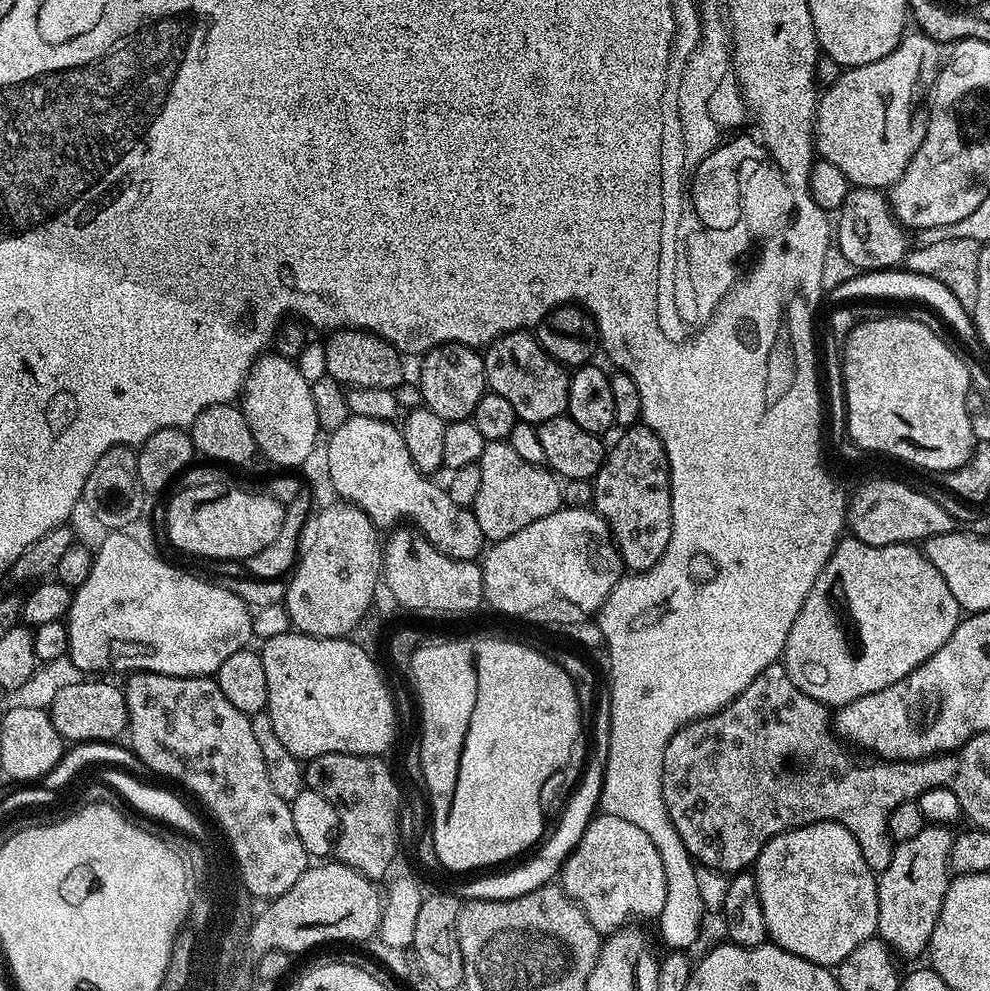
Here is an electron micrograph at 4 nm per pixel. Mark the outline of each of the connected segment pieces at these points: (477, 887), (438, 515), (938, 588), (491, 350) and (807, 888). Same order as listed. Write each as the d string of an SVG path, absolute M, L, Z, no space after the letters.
M599 689L597 691L597 703L596 703L596 717L592 721L592 727L594 727L594 740L590 746L590 752L588 754L588 760L586 762L586 768L580 778L580 782L577 784L574 792L569 796L568 802L565 804L558 822L554 828L554 832L551 832L545 837L545 840L539 845L539 848L532 854L532 858L527 857L523 862L524 864L517 863L516 865L507 867L510 868L504 872L494 874L495 872L488 872L479 876L473 877L472 881L466 883L464 886L455 888L455 895L462 900L512 900L515 897L521 897L522 894L531 892L540 888L542 885L549 883L563 867L565 860L568 859L569 854L576 848L577 842L581 840L582 834L588 828L588 823L592 817L597 813L599 807L599 801L601 796L602 786L604 785L605 778L605 764L606 758L609 754L609 716L612 709L611 693L607 689Z
M349 415L348 420L327 437L326 447L337 497L362 509L377 529L397 527L396 492L400 492L401 510L417 524L413 525L420 535L442 554L455 560L475 561L485 551L486 541L476 515L471 508L454 503L447 487L440 485L439 488L435 479L421 476L414 462L410 462L404 433L395 423Z
M844 538L832 551L832 556L826 562L822 574L818 574L818 582L814 582L802 610L798 610L798 618L794 618L794 626L790 626L782 663L788 671L788 677L792 679L798 690L802 690L802 694L810 694L810 698L829 706L849 704L874 690L882 690L886 686L898 683L899 680L904 680L919 664L929 660L946 643L950 634L954 634L954 630L960 625L961 619L962 610L954 594L950 594L950 586L946 586L946 578L942 578L942 574L938 574L938 570L930 566L923 551L915 543L870 546L855 538Z
M521 330L499 336L497 340L493 340L491 344L487 345L483 358L487 387L498 393L502 398L506 398L506 402L510 402L510 406L514 406L517 421L537 425L546 422L550 418L567 413L569 373L564 365L557 363L556 360L551 360L546 355L531 331Z
M807 824L778 834L774 839L768 840L758 854L754 875L758 882L762 914L766 914L768 940L790 954L798 954L798 958L806 958L824 968L835 969L852 951L858 950L862 942L877 935L878 876L872 871L866 858L862 858L862 850L854 834L850 834L850 830L846 830L841 824Z

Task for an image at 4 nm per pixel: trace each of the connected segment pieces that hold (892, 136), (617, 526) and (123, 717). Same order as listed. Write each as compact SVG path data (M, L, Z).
M909 31L886 58L878 58L878 62L866 66L844 68L840 77L823 89L816 105L814 152L819 159L838 166L838 170L846 174L849 185L888 190L902 178L906 166L910 166L910 158L914 158L918 146L924 141L923 131L912 132L912 103L916 100L916 87L923 82L936 51L936 41L925 32Z
M641 422L623 429L620 436L620 468L605 466L592 480L592 508L611 529L611 537L619 552L621 565L629 573L650 570L666 554L672 533L672 475L668 473L668 455L661 433Z
M84 678L81 684L68 684L56 692L50 715L54 730L65 742L72 744L102 744L116 742L125 735L128 726L128 707L124 689L118 683L107 684L104 678Z

